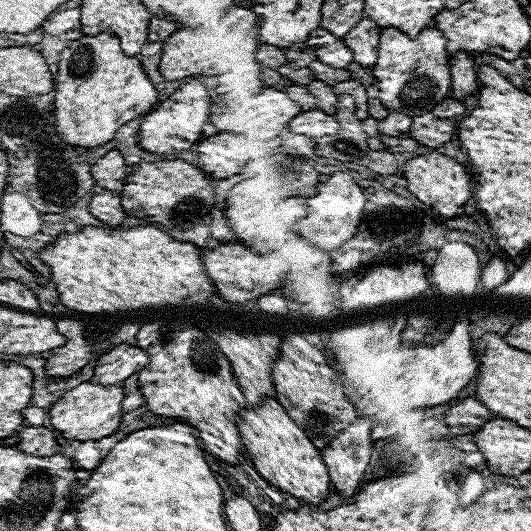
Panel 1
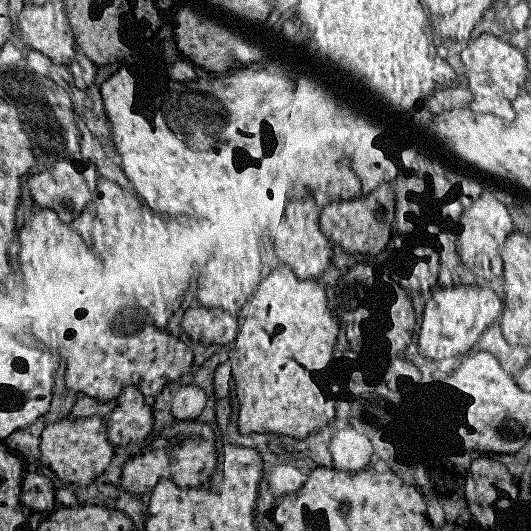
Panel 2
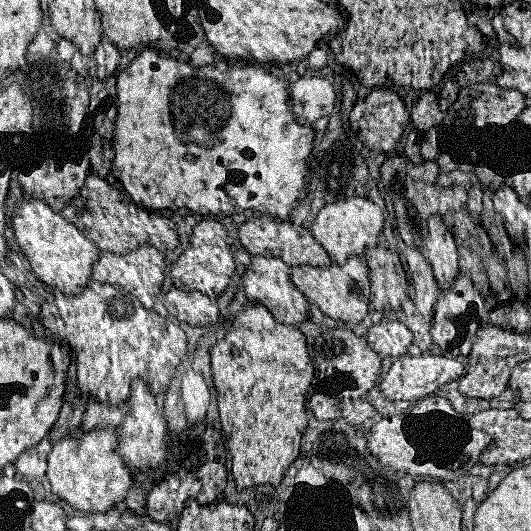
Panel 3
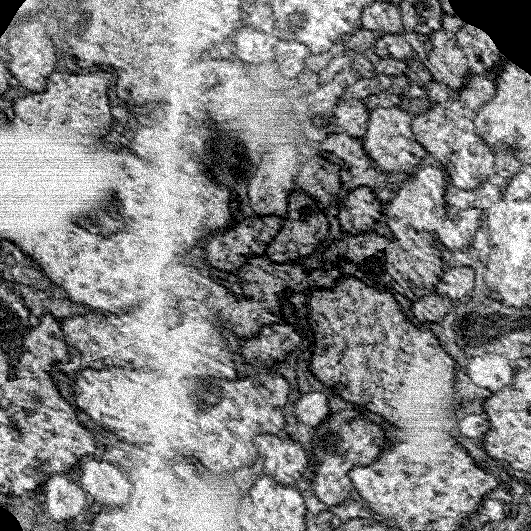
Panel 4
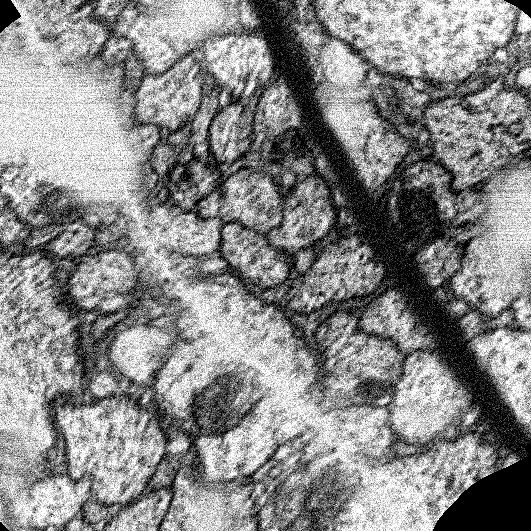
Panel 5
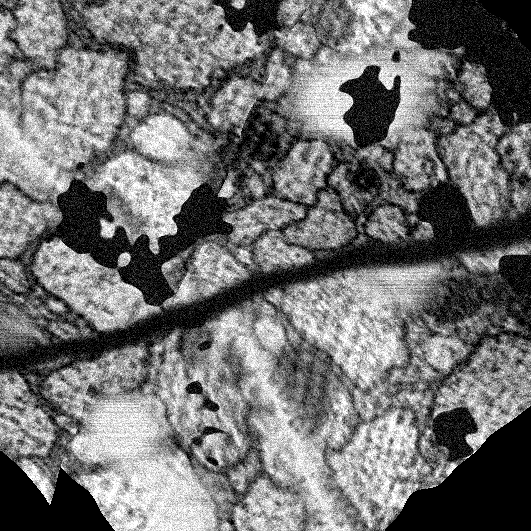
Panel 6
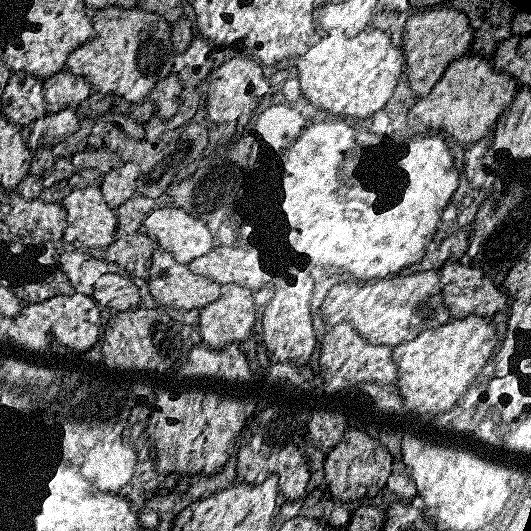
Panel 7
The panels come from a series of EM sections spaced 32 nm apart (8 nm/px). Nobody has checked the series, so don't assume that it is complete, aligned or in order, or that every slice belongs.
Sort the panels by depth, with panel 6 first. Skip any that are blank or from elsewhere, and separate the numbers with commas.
6, 1, 5, 7, 3, 4, 2

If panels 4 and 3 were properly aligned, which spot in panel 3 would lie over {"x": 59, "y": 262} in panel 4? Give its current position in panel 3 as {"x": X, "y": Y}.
{"x": 130, "y": 134}

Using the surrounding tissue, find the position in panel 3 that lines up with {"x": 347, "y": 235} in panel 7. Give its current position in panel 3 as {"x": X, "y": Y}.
{"x": 185, "y": 179}

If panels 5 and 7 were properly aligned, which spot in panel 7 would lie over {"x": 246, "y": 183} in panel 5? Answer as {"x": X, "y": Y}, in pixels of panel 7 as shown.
{"x": 165, "y": 292}

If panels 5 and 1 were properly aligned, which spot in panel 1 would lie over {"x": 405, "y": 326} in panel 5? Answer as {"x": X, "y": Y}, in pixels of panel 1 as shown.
{"x": 250, "y": 355}

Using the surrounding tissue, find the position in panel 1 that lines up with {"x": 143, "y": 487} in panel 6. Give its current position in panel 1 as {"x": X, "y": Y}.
{"x": 190, "y": 482}

